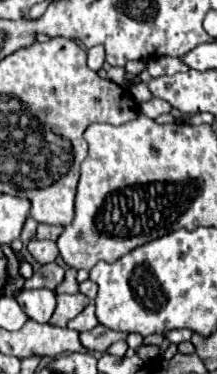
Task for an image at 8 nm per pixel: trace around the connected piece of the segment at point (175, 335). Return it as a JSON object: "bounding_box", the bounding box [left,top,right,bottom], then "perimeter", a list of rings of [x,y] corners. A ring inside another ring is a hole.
{"bounding_box":[163,329,193,344],"perimeter":[[[176,329],[169,331],[163,335],[164,338],[167,338],[172,344],[180,344],[184,341],[189,341],[192,337],[193,332],[189,329]]]}

